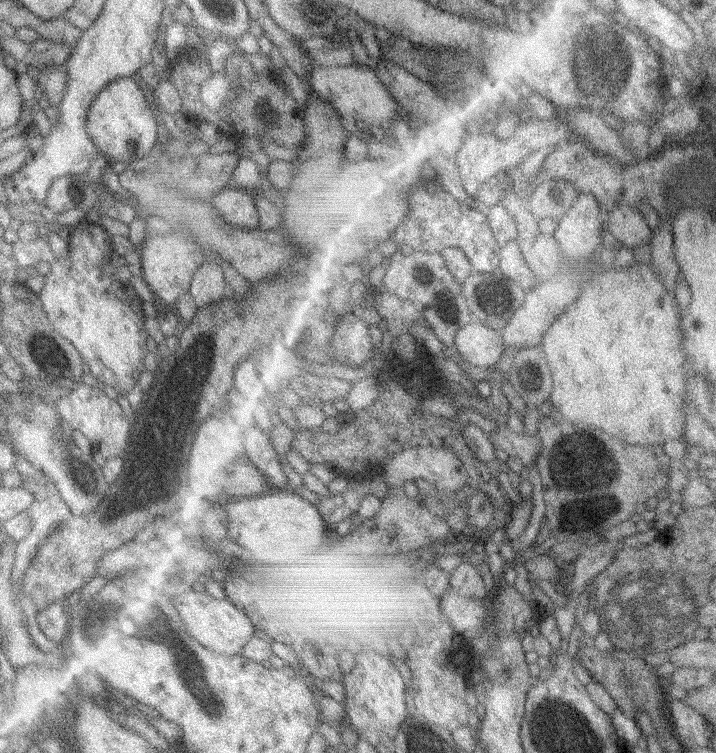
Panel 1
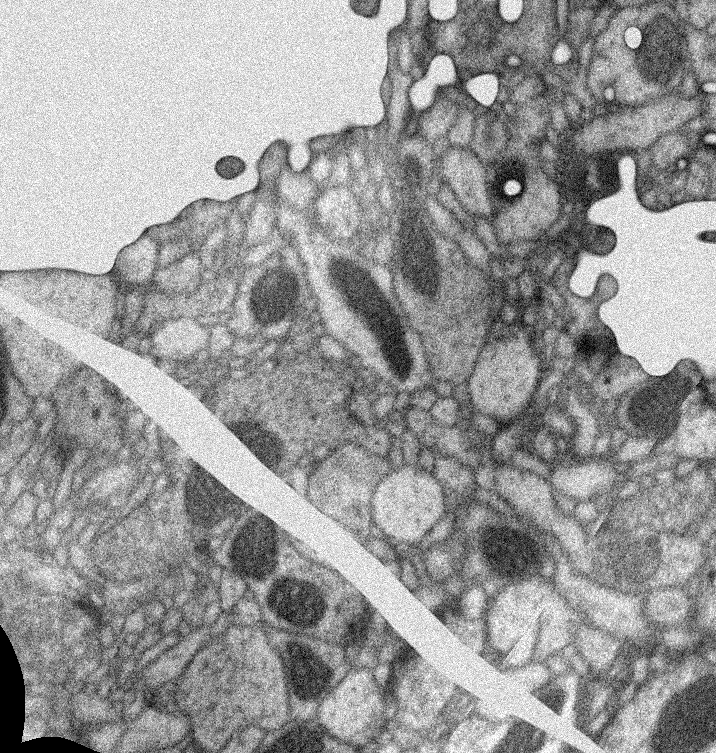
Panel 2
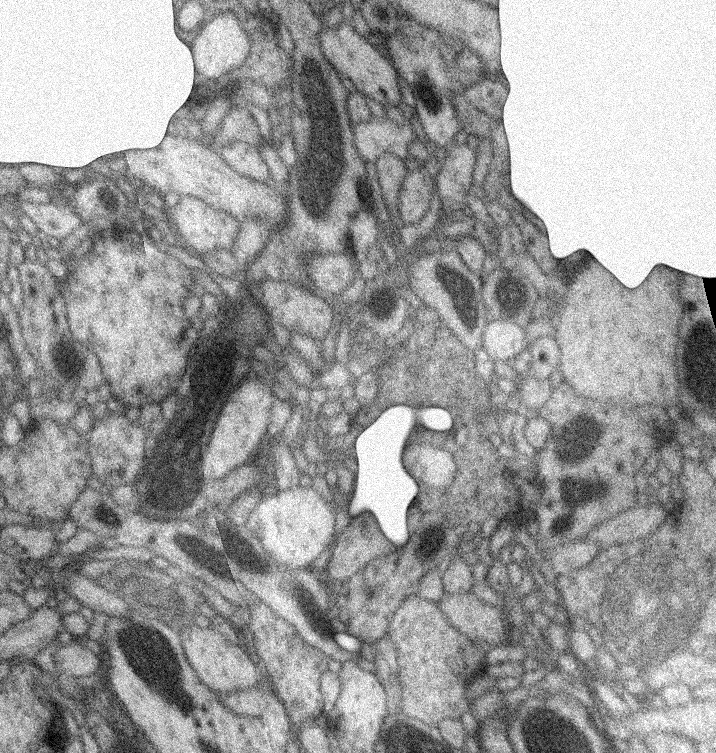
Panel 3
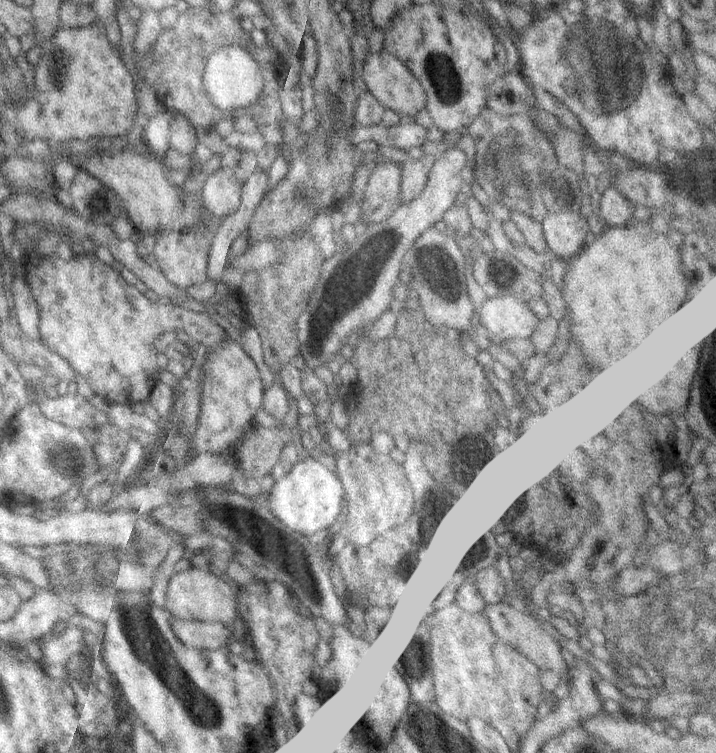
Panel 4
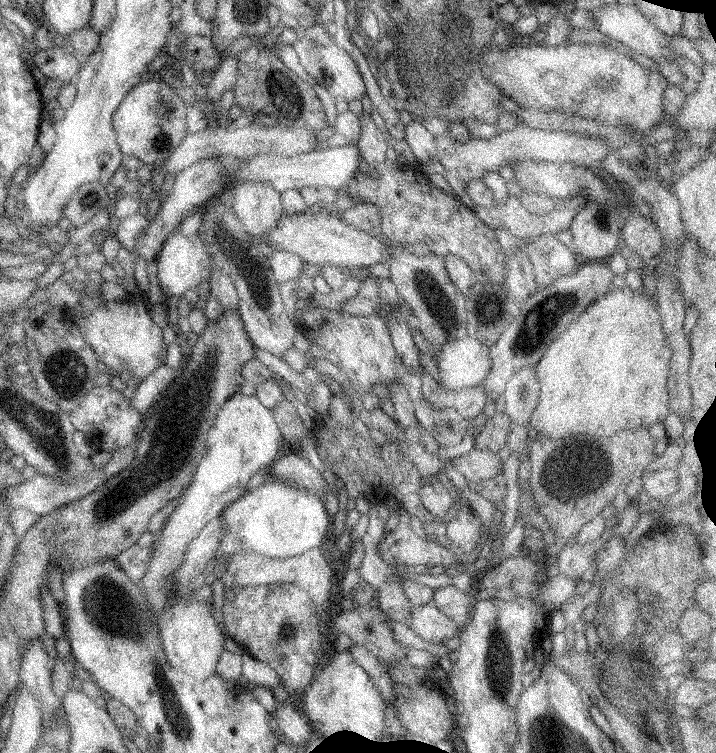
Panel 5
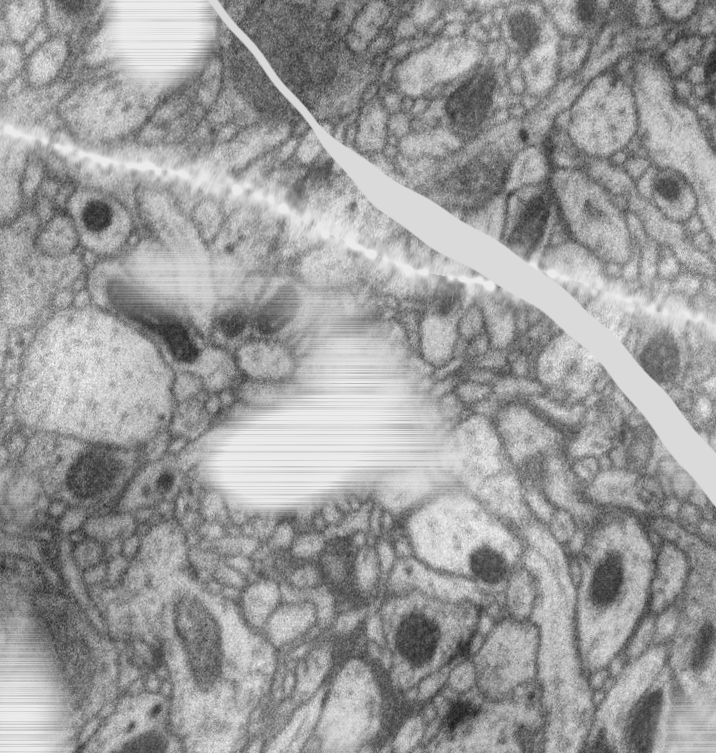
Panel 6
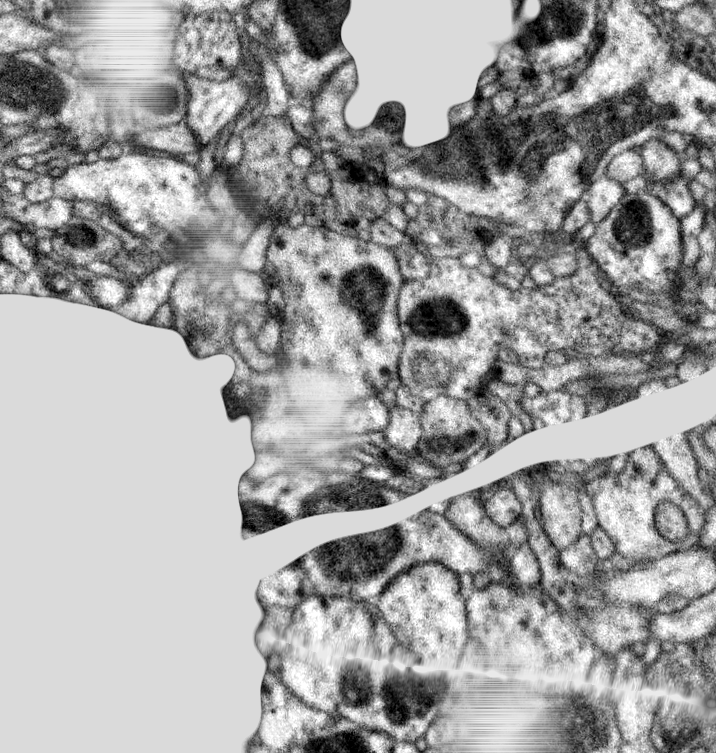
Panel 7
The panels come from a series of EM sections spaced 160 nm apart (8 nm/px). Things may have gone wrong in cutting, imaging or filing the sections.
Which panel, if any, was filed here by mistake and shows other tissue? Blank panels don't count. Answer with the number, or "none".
7

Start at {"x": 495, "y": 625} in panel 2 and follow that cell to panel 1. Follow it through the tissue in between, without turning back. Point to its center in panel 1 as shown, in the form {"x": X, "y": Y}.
{"x": 219, "y": 625}

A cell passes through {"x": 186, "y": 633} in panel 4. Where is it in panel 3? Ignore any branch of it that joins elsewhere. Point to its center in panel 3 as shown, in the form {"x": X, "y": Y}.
{"x": 251, "y": 703}

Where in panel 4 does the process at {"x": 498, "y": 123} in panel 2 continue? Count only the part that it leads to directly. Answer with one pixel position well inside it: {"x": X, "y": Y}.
{"x": 221, "y": 193}

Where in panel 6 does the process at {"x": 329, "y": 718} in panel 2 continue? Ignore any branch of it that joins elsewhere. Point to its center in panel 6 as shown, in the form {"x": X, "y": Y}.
{"x": 354, "y": 714}

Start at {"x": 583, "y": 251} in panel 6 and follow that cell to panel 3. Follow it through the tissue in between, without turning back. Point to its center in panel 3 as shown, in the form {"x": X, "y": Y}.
{"x": 199, "y": 226}

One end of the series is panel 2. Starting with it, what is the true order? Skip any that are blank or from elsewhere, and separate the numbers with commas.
2, 4, 3, 1, 5, 6

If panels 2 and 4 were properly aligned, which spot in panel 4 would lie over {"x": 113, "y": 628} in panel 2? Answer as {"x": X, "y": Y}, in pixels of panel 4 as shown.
{"x": 619, "y": 631}

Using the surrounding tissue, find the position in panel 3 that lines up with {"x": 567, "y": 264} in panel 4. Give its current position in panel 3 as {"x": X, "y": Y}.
{"x": 579, "y": 282}

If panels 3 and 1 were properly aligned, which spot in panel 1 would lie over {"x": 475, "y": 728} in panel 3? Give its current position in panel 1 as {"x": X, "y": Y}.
{"x": 493, "y": 731}

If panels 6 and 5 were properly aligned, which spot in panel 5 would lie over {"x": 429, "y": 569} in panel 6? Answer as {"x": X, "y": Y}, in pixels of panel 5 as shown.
{"x": 279, "y": 551}

